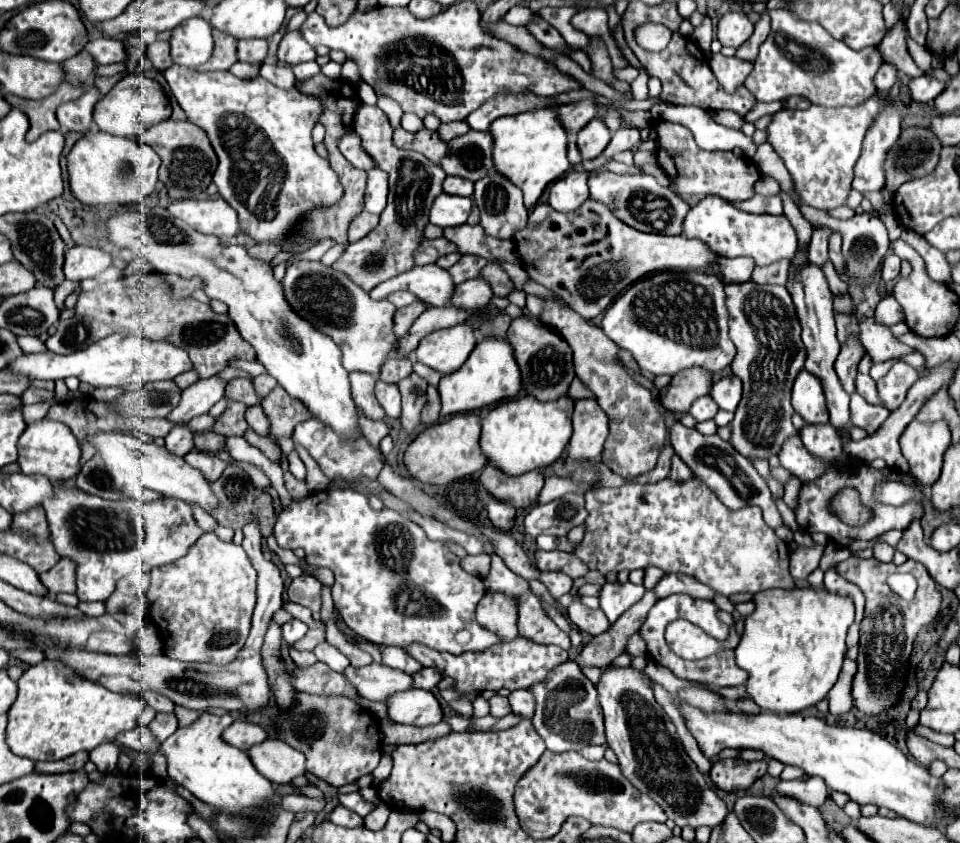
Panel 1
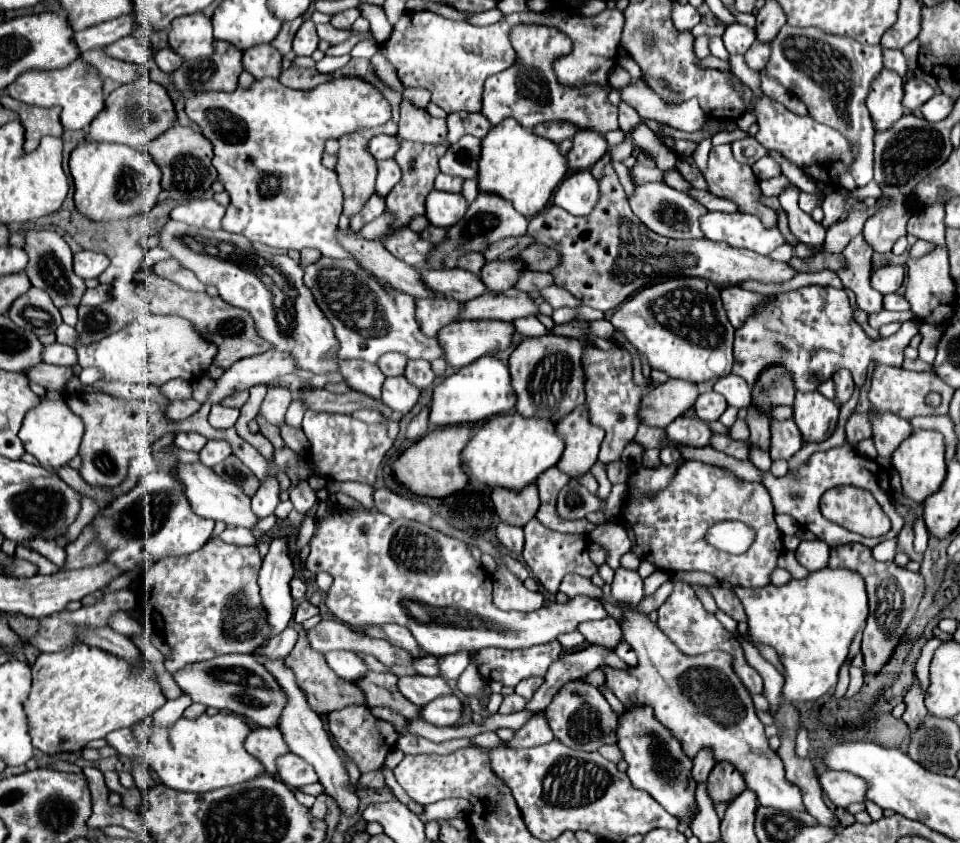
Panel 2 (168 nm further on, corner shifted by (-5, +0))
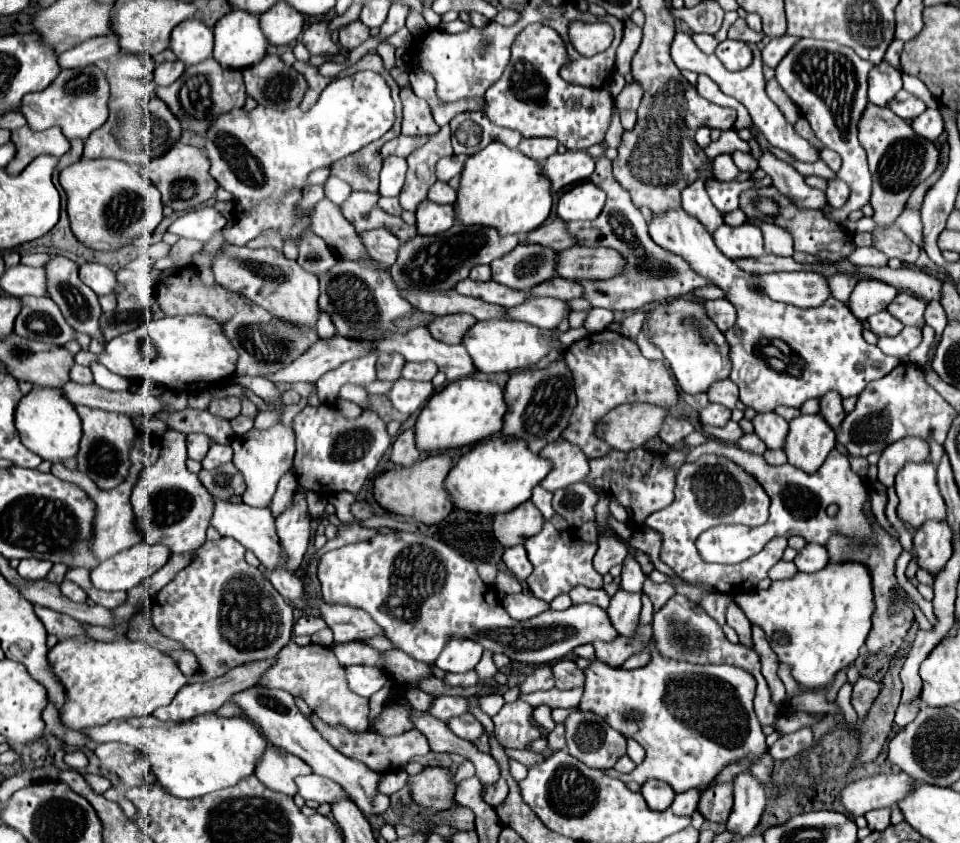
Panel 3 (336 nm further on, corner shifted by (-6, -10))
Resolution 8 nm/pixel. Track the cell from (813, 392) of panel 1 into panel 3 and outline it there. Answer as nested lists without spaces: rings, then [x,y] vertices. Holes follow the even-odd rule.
[[[820,414],[798,416],[790,420],[784,452],[792,466],[804,472],[818,470],[828,452],[836,446],[836,432],[824,422]]]

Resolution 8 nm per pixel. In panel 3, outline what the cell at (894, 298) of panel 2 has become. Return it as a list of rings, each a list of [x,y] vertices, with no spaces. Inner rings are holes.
[[[900,292],[888,304],[888,312],[892,316],[896,316],[902,324],[916,326],[916,328],[924,328],[924,308],[926,302],[918,300],[918,296],[910,296],[908,292]]]

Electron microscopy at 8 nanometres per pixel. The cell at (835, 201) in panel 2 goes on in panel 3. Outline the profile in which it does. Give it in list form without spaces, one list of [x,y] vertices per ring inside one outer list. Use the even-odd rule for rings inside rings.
[[[830,178],[826,180],[828,182],[828,188],[826,188],[826,198],[828,198],[828,204],[832,208],[842,208],[850,196],[850,188],[846,182],[842,182],[840,178]]]

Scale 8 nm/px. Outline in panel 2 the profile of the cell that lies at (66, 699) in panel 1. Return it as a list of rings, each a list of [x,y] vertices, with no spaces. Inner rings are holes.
[[[79,644],[61,654],[57,652],[37,656],[33,664],[33,686],[25,702],[25,714],[33,746],[45,754],[57,754],[57,752],[79,752],[91,740],[105,738],[109,732],[119,728],[131,728],[143,718],[153,716],[153,712],[159,710],[163,704],[165,698],[161,694],[161,688],[157,684],[149,660],[143,660],[143,668],[137,674],[133,674],[131,666],[125,660],[115,658],[113,654],[105,654],[103,650],[91,648],[87,644]]]

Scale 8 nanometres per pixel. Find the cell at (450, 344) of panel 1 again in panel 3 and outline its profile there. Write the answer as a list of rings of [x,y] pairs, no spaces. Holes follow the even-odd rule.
[[[488,320],[476,322],[474,328],[464,336],[464,346],[472,356],[476,368],[486,374],[498,372],[518,372],[526,368],[534,368],[550,350],[560,350],[560,340],[554,330],[534,328],[532,324],[518,320]]]

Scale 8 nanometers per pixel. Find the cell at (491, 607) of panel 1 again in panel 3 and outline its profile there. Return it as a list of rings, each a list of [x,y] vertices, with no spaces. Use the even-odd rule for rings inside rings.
[[[508,594],[502,600],[502,606],[506,608],[506,612],[514,618],[514,620],[528,620],[538,616],[540,612],[546,612],[550,608],[550,604],[546,604],[544,600],[538,600],[532,594]]]

